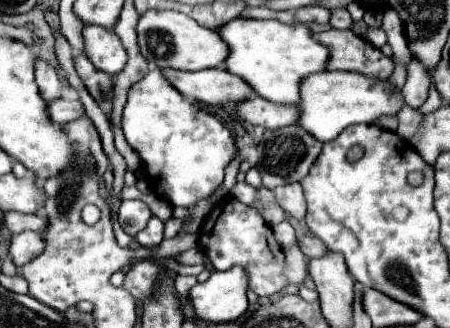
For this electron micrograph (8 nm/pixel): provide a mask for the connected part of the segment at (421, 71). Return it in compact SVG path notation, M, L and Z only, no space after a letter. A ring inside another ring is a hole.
M411 62L407 68L407 82L403 86L403 100L411 106L411 108L421 108L427 100L427 90L431 84L431 76L429 72L419 64L419 62Z

